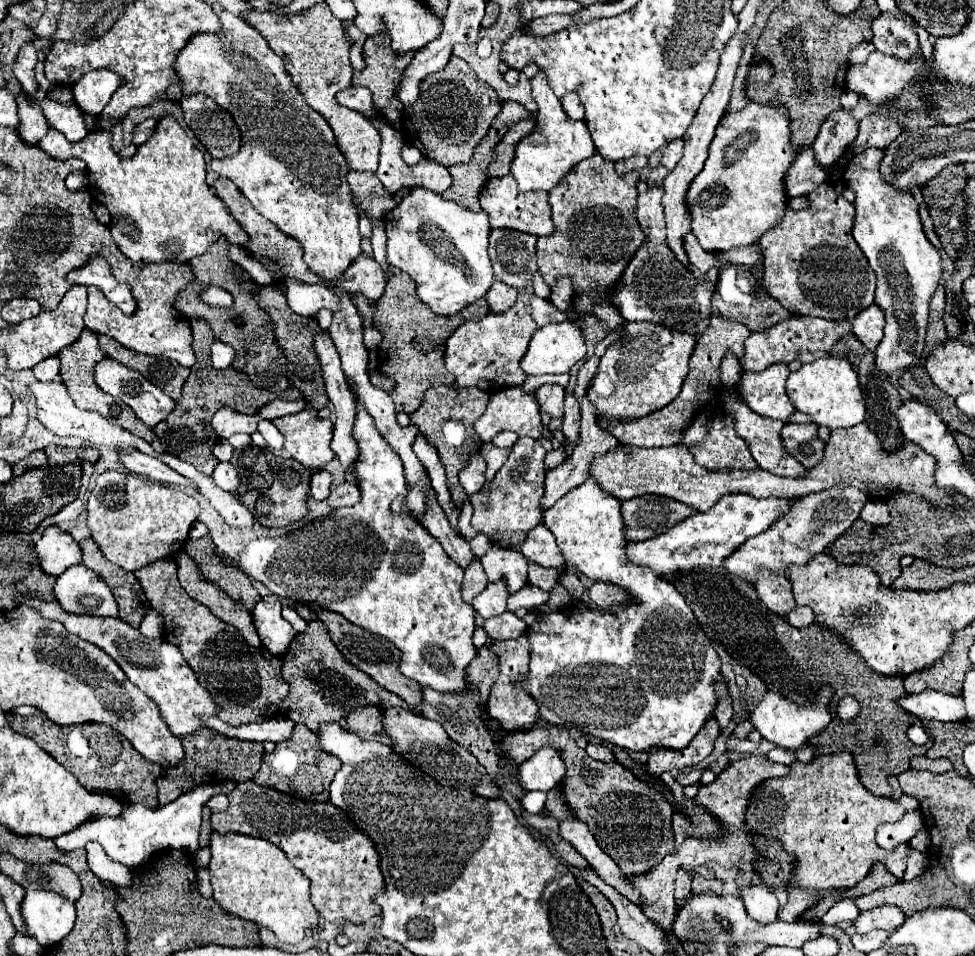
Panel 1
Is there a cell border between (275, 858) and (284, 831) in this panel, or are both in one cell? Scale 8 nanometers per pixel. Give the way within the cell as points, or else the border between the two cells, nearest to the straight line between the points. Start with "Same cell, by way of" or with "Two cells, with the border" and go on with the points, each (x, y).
Two cells, with the border (226, 835), (227, 833), (247, 834), (254, 838), (263, 838), (279, 846), (286, 853), (288, 860), (310, 880), (309, 891), (311, 900)

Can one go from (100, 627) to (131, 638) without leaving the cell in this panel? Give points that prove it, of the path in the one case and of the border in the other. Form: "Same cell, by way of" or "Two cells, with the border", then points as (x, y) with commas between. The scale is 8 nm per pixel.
Same cell, by way of (117, 626)

